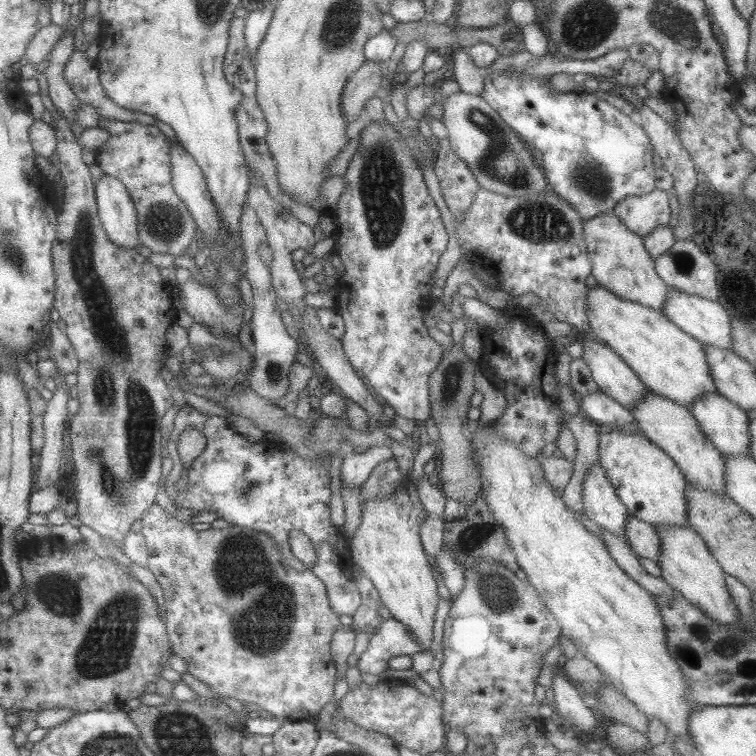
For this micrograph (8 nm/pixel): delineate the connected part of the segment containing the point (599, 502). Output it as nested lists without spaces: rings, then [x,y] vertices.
[[[599,462],[587,471],[582,495],[587,519],[596,523],[600,529],[617,535],[620,539],[627,540],[626,524],[630,513],[616,495],[616,490],[611,486],[605,469]]]

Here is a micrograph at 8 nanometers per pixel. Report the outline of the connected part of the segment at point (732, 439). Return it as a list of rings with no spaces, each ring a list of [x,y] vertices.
[[[708,392],[698,396],[688,408],[724,457],[726,454],[746,456],[750,453],[748,414],[736,403],[720,392]]]

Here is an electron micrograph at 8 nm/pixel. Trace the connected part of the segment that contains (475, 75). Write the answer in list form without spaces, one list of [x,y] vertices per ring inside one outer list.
[[[469,48],[454,50],[454,77],[460,86],[460,91],[480,96],[484,90],[484,69],[472,63]]]

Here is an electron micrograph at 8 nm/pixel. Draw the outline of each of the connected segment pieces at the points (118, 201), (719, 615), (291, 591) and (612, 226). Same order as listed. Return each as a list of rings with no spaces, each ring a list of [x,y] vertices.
[[[106,174],[96,184],[102,222],[114,242],[136,250],[140,240],[140,215],[131,190],[120,180]]]
[[[688,524],[685,526],[662,526],[656,528],[660,538],[661,577],[676,589],[685,600],[694,604],[704,614],[718,624],[740,622],[740,612],[724,582],[725,572],[720,563],[712,556],[704,540]]]
[[[158,504],[151,507],[151,510],[144,516],[143,522],[142,533],[146,538],[149,550],[149,566],[156,573],[158,580],[167,592],[167,623],[174,654],[182,656],[190,662],[190,673],[198,680],[207,683],[220,699],[233,703],[251,702],[285,722],[301,719],[302,721],[309,720],[320,723],[320,714],[322,714],[324,706],[335,700],[336,696],[338,667],[335,655],[332,654],[332,648],[336,633],[340,632],[340,628],[343,627],[341,615],[334,611],[327,582],[324,582],[324,579],[310,568],[299,571],[286,565],[284,555],[279,549],[280,545],[266,532],[244,529],[236,525],[223,530],[211,528],[204,532],[198,532],[192,524],[172,517]]]
[[[613,211],[584,220],[583,226],[591,260],[591,275],[597,280],[597,284],[624,300],[640,302],[652,310],[662,312],[670,287],[655,272],[654,259],[646,250],[643,237],[624,226],[624,222]]]

